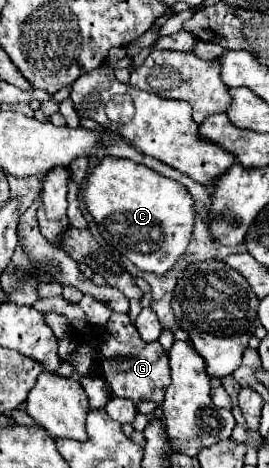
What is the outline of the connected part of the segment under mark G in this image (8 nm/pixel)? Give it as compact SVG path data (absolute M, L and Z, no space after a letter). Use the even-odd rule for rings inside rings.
M113 313L103 327L87 325L83 331L75 333L75 339L79 341L79 345L69 355L69 363L73 365L79 377L89 375L93 371L91 365L97 363L101 377L107 381L115 397L129 399L135 405L141 401L155 401L155 403L163 401L165 389L169 387L171 381L169 357L157 341L145 343L141 341L141 337L137 337L137 329L127 313Z

